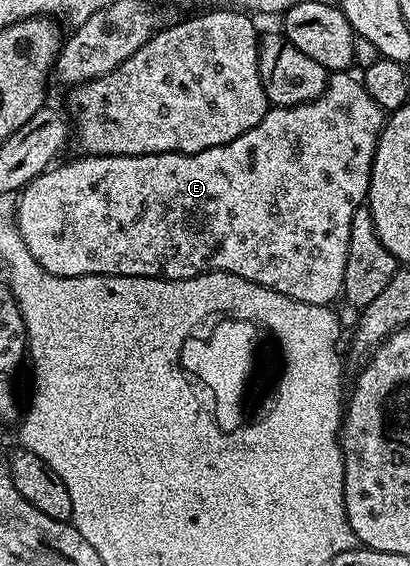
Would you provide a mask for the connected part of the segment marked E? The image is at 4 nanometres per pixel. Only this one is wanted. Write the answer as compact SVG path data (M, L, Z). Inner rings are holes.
M333 72L330 73L329 82L325 86L325 90L315 100L304 102L298 106L274 106L263 116L263 120L259 124L255 124L255 128L251 128L247 132L243 132L243 136L239 136L235 140L231 140L226 146L216 146L215 148L207 148L203 152L195 152L194 154L144 154L143 156L115 156L114 154L90 154L88 156L80 156L74 162L62 161L60 164L54 165L52 168L32 178L25 185L25 189L20 191L18 200L18 210L16 216L17 231L21 233L23 244L27 244L27 252L31 252L31 256L35 256L35 260L47 272L51 272L60 278L74 278L75 276L91 276L92 274L118 274L119 276L143 276L144 278L170 278L171 280L183 280L184 278L193 278L196 274L206 274L207 272L227 272L235 276L243 276L243 280L251 280L260 286L271 288L275 292L279 292L283 296L291 296L291 300L302 302L303 304L315 304L316 306L332 307L334 303L342 297L343 291L343 272L347 268L347 244L351 236L351 220L355 216L355 212L369 196L369 181L371 180L371 164L373 157L377 151L377 141L381 135L381 127L385 125L387 117L386 111L379 108L379 104L375 104L375 100L371 100L371 96L367 96L365 87L361 85L356 77L352 78L349 72Z

